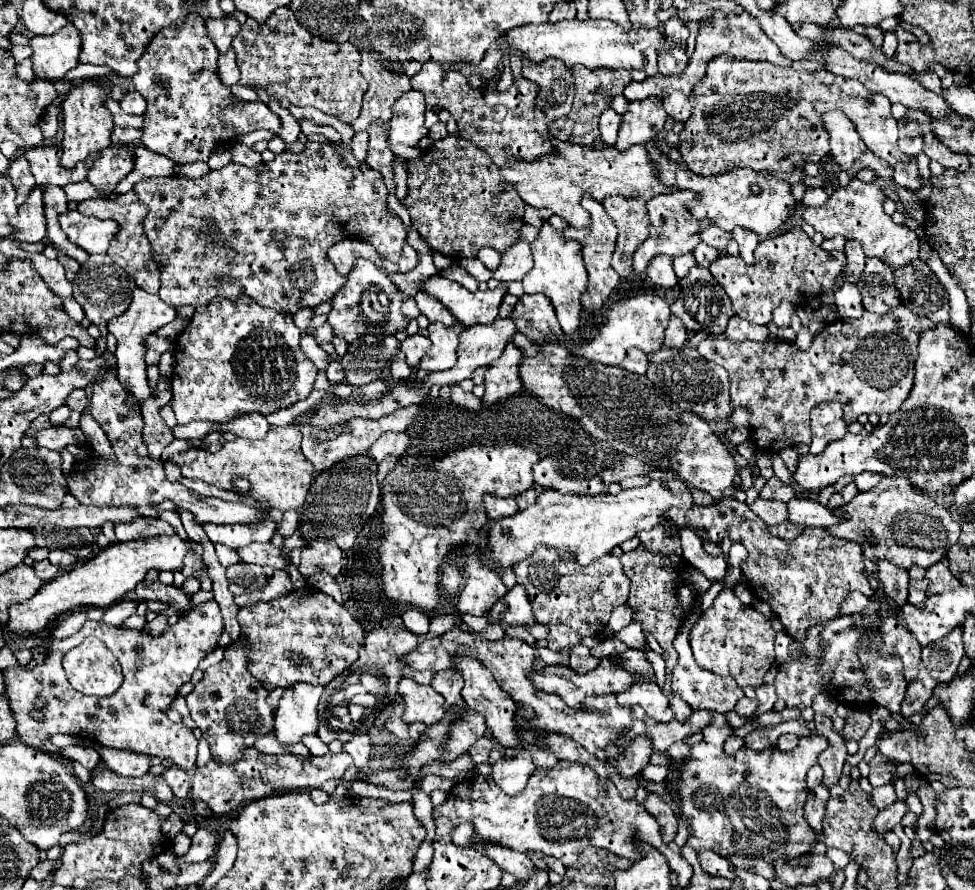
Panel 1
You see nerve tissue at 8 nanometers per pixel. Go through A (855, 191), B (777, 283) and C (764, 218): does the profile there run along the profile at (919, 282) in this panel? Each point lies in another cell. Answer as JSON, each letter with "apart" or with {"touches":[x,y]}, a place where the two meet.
{"A":{"touches":[906,264]},"B":"apart","C":"apart"}

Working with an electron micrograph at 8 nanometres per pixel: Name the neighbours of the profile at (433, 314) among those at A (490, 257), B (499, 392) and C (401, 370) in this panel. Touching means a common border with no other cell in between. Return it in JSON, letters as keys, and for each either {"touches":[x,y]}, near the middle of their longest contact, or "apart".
{"A":"apart","B":"apart","C":"apart"}

